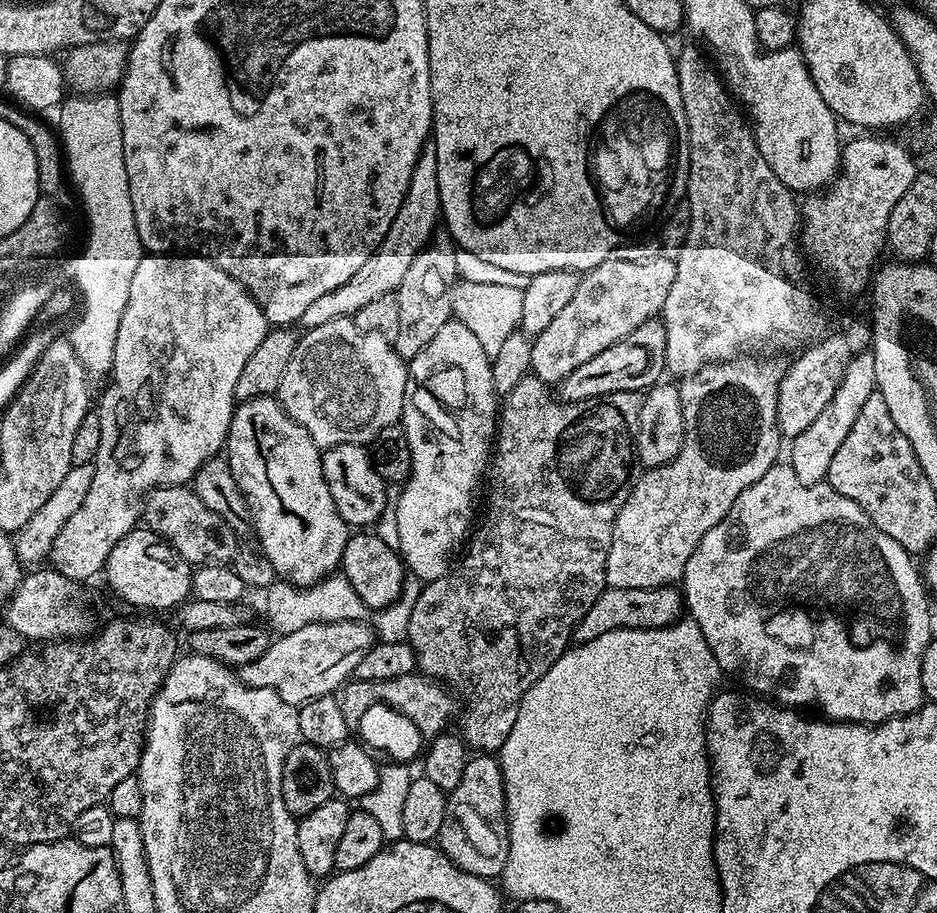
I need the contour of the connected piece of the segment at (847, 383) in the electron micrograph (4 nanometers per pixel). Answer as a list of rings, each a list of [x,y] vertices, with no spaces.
[[[871,355],[855,356],[844,371],[844,377],[834,398],[830,398],[830,406],[826,406],[826,410],[822,410],[822,414],[818,414],[818,418],[814,418],[814,422],[806,426],[806,430],[802,430],[802,434],[798,434],[791,441],[790,463],[794,474],[798,474],[798,482],[802,482],[802,486],[814,486],[827,481],[830,461],[834,458],[834,454],[838,454],[842,442],[846,442],[846,434],[850,434],[866,398],[870,398],[870,394],[874,391],[877,391],[877,387]]]

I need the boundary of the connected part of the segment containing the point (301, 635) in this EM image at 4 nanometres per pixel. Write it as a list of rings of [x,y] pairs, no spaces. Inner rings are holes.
[[[358,620],[302,626],[302,630],[277,635],[266,654],[262,654],[262,658],[254,658],[254,662],[241,665],[238,675],[246,686],[269,688],[274,690],[274,694],[278,694],[278,698],[282,698],[282,702],[299,706],[314,698],[333,695],[355,673],[358,662],[362,662],[362,657],[372,649],[373,643],[374,633],[371,627]]]

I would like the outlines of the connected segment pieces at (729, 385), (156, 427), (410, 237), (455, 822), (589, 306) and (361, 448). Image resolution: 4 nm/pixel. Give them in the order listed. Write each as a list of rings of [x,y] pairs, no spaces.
[[[733,358],[715,364],[706,364],[702,370],[698,370],[693,376],[685,376],[679,381],[682,418],[684,419],[682,450],[678,450],[676,457],[668,464],[647,469],[643,473],[645,476],[641,480],[639,477],[633,483],[632,493],[626,498],[622,510],[618,510],[618,518],[614,522],[614,530],[612,531],[612,545],[608,551],[606,574],[604,575],[607,587],[657,588],[667,584],[675,585],[677,582],[683,581],[686,562],[690,562],[690,554],[694,554],[698,542],[702,542],[702,534],[706,534],[706,530],[710,530],[710,526],[718,526],[718,522],[722,522],[722,518],[726,518],[730,506],[734,506],[734,498],[738,498],[738,494],[742,494],[742,490],[746,490],[746,486],[758,482],[758,478],[762,478],[762,474],[766,474],[766,470],[770,470],[773,464],[777,463],[779,456],[776,455],[779,454],[780,443],[782,443],[780,427],[776,424],[778,390],[780,389],[782,372],[781,369],[776,369],[772,364],[759,364],[756,360],[744,359],[748,358]]]
[[[144,254],[138,262],[138,270],[134,270],[134,278],[130,278],[130,298],[126,302],[126,310],[122,310],[122,322],[118,322],[118,339],[114,341],[114,362],[110,379],[107,381],[108,389],[100,400],[98,411],[102,422],[102,443],[98,446],[95,458],[96,474],[90,492],[83,499],[82,506],[66,521],[58,536],[54,538],[52,553],[50,555],[51,567],[55,568],[66,578],[77,582],[92,580],[99,577],[104,570],[104,563],[110,558],[110,550],[118,546],[123,536],[130,534],[137,527],[142,516],[142,501],[153,488],[167,488],[170,484],[187,485],[192,477],[204,467],[207,460],[213,459],[216,452],[225,447],[228,442],[228,431],[232,421],[233,411],[238,403],[236,387],[238,378],[242,378],[242,369],[246,361],[254,354],[262,338],[270,331],[266,314],[258,306],[256,299],[250,295],[222,266],[218,266],[210,258],[199,254]]]
[[[432,146],[425,147],[418,158],[411,175],[410,186],[406,190],[406,198],[402,198],[402,206],[390,222],[390,230],[386,238],[376,247],[370,258],[362,262],[362,270],[350,278],[350,282],[342,282],[338,290],[330,290],[330,294],[322,294],[302,314],[298,322],[301,329],[307,330],[314,326],[322,326],[322,322],[330,322],[343,316],[353,317],[362,307],[374,302],[375,299],[391,297],[400,287],[402,278],[406,278],[406,270],[410,270],[410,262],[422,249],[428,247],[438,225],[441,223],[440,195],[438,194],[438,158]]]
[[[492,754],[473,755],[466,762],[462,782],[458,782],[458,786],[454,786],[454,790],[447,793],[447,797],[446,818],[442,818],[442,830],[438,837],[440,851],[446,854],[446,858],[450,858],[450,862],[454,862],[454,866],[470,874],[485,878],[503,877],[510,842],[508,841],[508,811],[504,809],[506,794],[499,759]]]
[[[668,254],[659,255],[652,256],[649,260],[613,258],[583,273],[574,298],[570,298],[570,303],[550,321],[550,326],[546,326],[546,330],[542,330],[534,337],[531,375],[537,376],[543,384],[559,385],[560,381],[566,378],[566,374],[578,370],[582,362],[590,362],[594,354],[602,354],[606,346],[614,346],[614,342],[626,338],[626,334],[638,330],[638,326],[642,326],[647,320],[657,319],[663,313],[666,294],[670,294],[670,286],[674,286],[676,273],[675,259]]]
[[[339,444],[323,449],[322,474],[326,478],[326,486],[330,486],[330,498],[334,498],[338,514],[349,526],[372,526],[368,524],[374,523],[387,508],[389,511],[389,485],[379,476],[373,457],[365,445]]]

